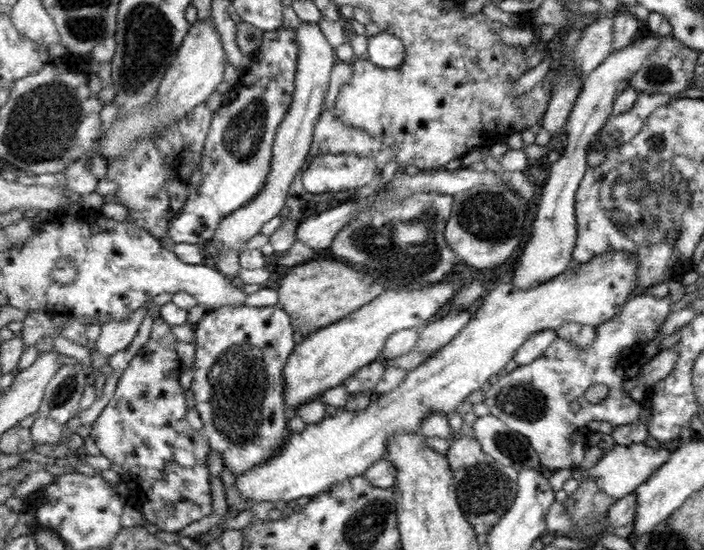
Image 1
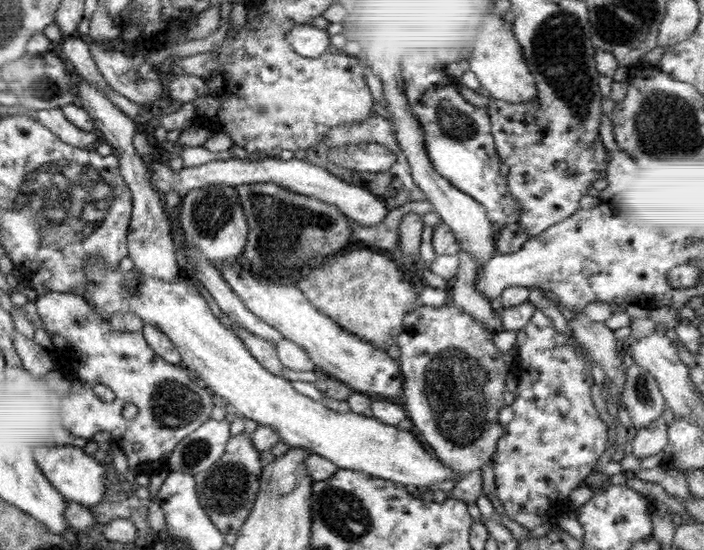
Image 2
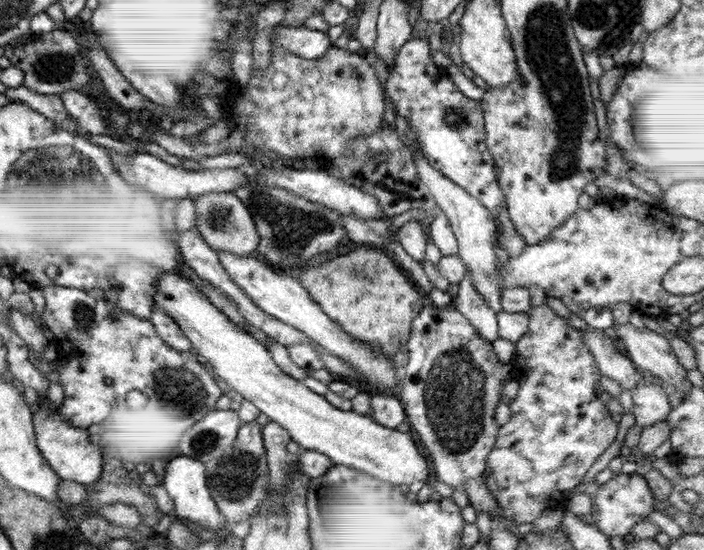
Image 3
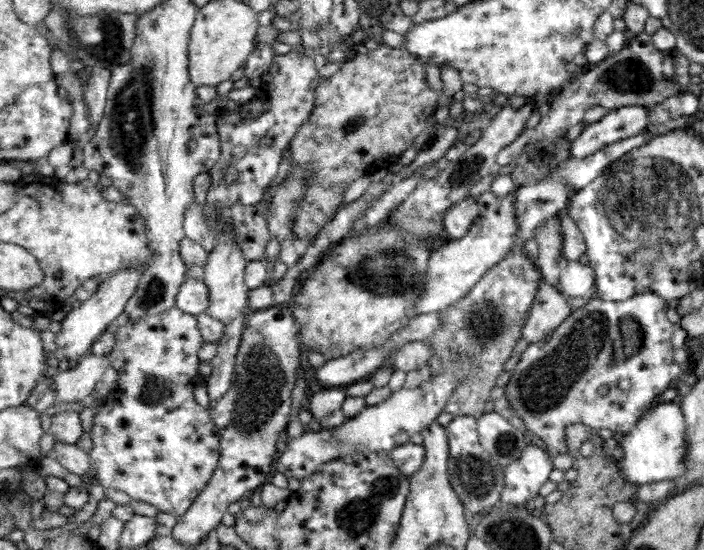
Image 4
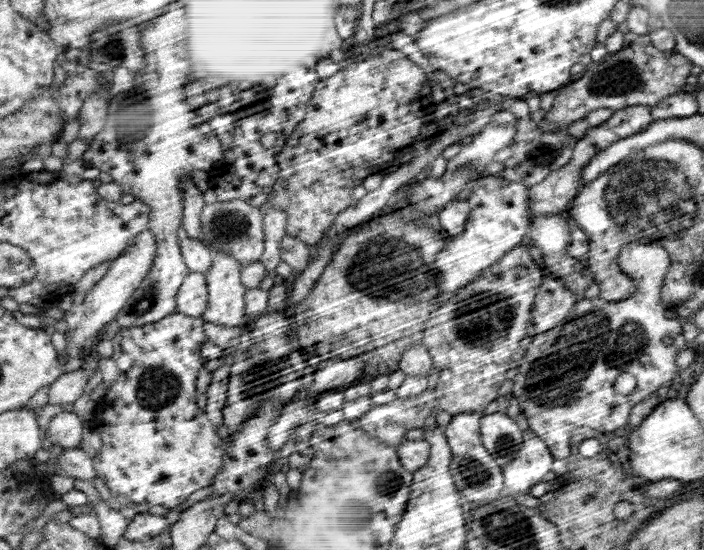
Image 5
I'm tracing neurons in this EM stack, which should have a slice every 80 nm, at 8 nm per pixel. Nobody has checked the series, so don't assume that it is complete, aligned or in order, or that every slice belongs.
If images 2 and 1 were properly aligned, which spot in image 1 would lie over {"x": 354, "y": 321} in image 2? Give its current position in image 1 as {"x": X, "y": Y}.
{"x": 337, "y": 313}

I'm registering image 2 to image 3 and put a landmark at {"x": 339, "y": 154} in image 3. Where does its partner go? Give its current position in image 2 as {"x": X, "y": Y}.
{"x": 331, "y": 150}

